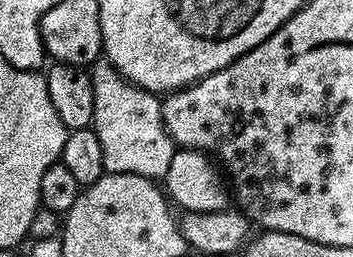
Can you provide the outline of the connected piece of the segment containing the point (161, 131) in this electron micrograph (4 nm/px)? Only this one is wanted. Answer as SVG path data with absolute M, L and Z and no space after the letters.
M100 64L91 70L94 87L94 119L91 128L98 135L105 170L109 173L163 179L170 171L170 159L174 159L178 147L162 123L161 98L127 81L113 65Z

